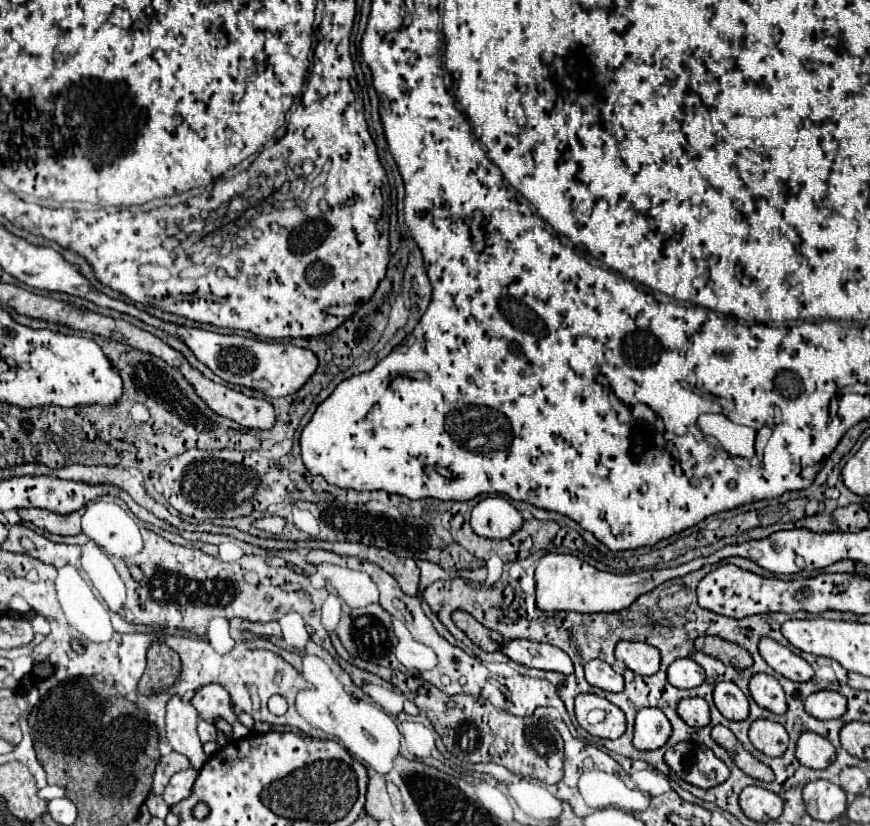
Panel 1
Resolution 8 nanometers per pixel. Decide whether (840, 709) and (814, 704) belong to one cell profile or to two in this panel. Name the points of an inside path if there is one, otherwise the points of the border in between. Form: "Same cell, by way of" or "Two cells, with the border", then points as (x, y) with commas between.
Same cell, by way of (820, 708)

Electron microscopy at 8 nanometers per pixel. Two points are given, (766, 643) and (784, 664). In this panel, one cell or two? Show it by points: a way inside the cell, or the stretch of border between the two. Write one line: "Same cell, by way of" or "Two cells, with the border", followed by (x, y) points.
Same cell, by way of (779, 668)

